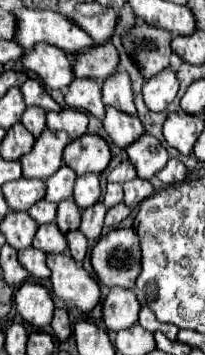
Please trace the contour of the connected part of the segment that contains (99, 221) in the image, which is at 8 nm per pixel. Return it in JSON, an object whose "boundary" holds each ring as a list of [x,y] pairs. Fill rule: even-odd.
{"boundary":[[[97,202],[95,206],[89,206],[87,210],[81,212],[81,226],[79,230],[89,238],[89,240],[97,240],[101,230],[103,230],[103,218],[105,218],[107,208]]]}

